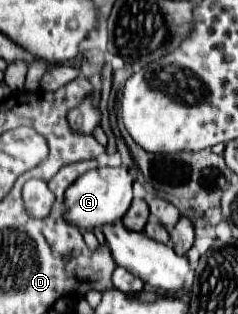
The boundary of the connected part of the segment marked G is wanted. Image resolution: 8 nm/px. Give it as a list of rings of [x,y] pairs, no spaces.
[[[96,167],[84,173],[66,191],[66,219],[82,231],[102,227],[104,223],[118,223],[132,203],[132,175],[126,167]]]

